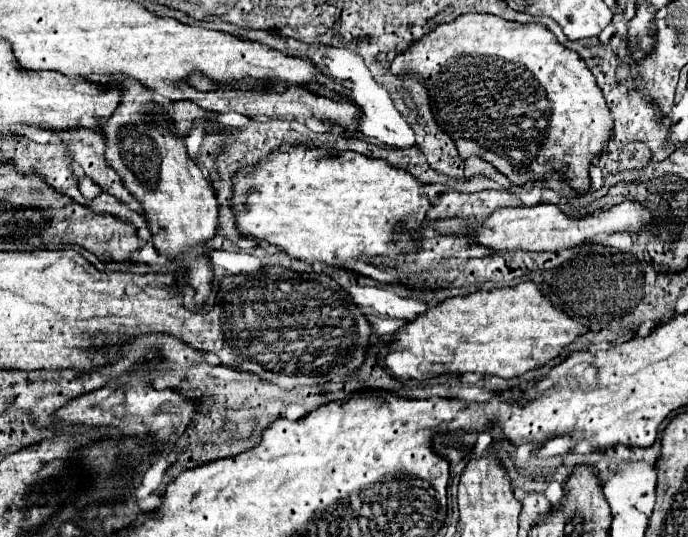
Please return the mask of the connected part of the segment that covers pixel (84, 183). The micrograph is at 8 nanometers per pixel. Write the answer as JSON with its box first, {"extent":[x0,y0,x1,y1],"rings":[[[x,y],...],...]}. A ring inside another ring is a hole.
{"extent":[78,175,100,199],"rings":[[[78,175],[78,189],[86,199],[96,199],[96,195],[100,195],[100,187],[88,175]]]}

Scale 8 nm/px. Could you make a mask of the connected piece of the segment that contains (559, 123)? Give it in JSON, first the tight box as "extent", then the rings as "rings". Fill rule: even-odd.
{"extent":[392,13,614,193],"rings":[[[488,13],[460,15],[452,23],[438,25],[392,61],[394,75],[400,77],[410,71],[426,79],[436,123],[454,139],[462,159],[476,155],[488,161],[516,187],[560,171],[576,193],[588,193],[592,161],[606,151],[614,119],[584,59],[560,45],[556,35],[544,25],[522,25]]]}

